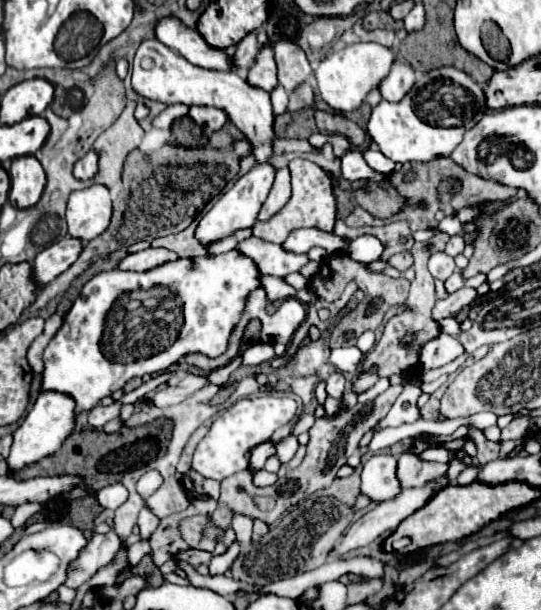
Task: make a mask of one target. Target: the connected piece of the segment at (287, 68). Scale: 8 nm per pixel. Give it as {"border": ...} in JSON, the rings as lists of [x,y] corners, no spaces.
{"border":[[[279,41],[273,45],[273,51],[279,69],[279,83],[287,89],[287,93],[311,77],[307,55],[295,41]]]}

